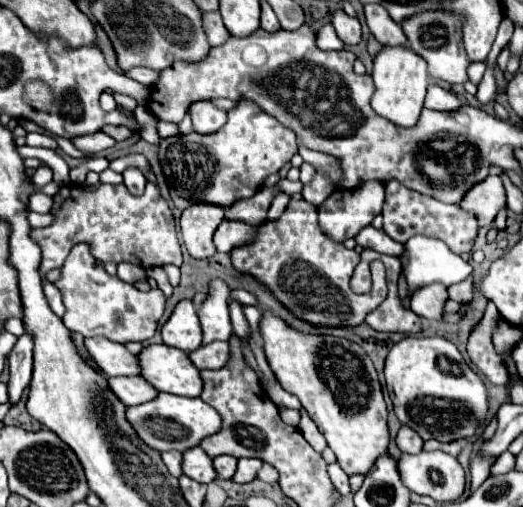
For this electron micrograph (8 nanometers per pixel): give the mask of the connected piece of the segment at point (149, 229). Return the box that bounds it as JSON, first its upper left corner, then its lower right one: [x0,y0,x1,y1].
[30,182,182,280]

